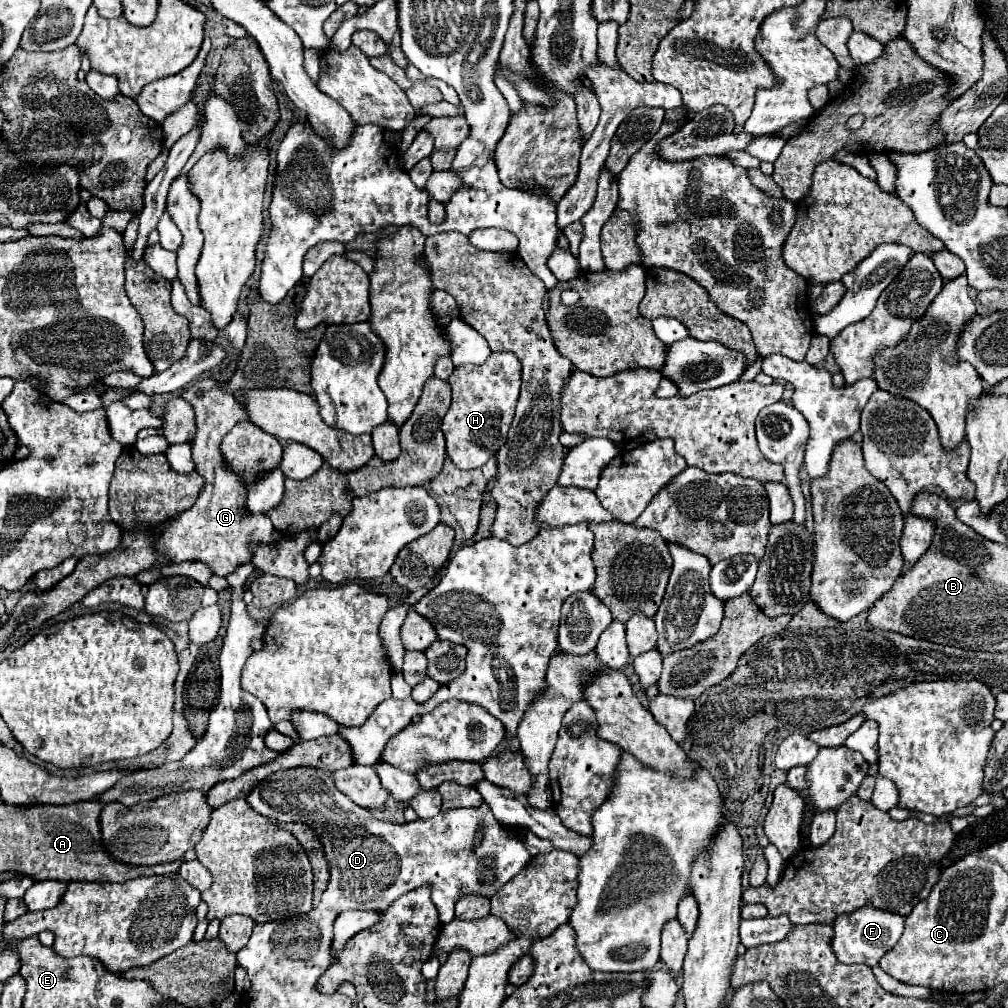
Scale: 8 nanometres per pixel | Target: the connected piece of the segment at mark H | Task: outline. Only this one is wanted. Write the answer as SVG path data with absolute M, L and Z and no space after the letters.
M493 352L489 360L481 366L457 366L449 378L449 386L453 390L451 406L443 418L443 434L447 440L447 456L459 470L475 470L481 468L497 450L505 444L509 426L513 422L513 410L517 406L519 388L521 388L521 364L513 352Z

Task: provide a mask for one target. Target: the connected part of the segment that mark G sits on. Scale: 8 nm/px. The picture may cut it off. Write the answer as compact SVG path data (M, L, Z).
M213 378L197 380L183 392L183 398L195 408L197 436L193 440L193 462L197 472L205 478L205 486L197 502L163 530L157 550L159 554L171 556L175 562L201 560L209 564L217 576L229 576L237 566L251 562L253 546L277 546L271 520L265 514L253 514L247 510L247 490L237 474L227 470L219 450L221 440L233 430L233 424L249 420L249 416L245 414L245 404L233 394L221 390Z

